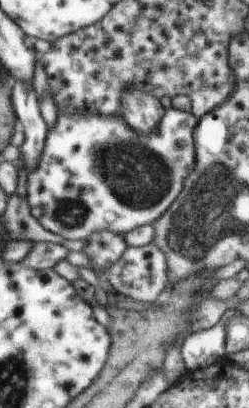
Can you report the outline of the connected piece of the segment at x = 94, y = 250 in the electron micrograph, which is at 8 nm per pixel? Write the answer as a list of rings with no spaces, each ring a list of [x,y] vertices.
[[[97,231],[87,237],[88,245],[83,253],[89,257],[91,267],[96,274],[107,273],[109,267],[119,261],[127,251],[127,241],[124,235],[111,231]]]

